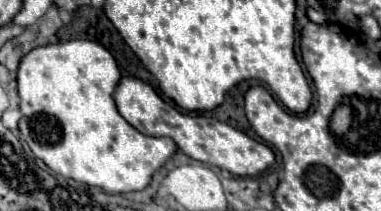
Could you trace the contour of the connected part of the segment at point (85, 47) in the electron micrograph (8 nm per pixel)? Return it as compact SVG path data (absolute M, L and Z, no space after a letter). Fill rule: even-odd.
M71 39L35 47L23 55L17 69L19 109L23 113L19 131L35 157L55 173L101 187L107 193L145 189L151 175L177 147L169 137L139 133L119 115L113 101L119 79L113 55L93 41Z

